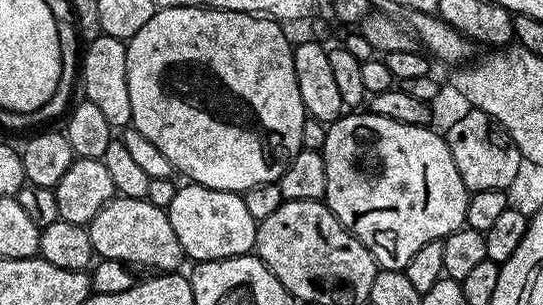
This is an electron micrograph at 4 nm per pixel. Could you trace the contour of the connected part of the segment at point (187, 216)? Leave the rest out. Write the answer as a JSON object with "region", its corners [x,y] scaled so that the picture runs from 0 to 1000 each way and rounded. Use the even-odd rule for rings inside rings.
{"region":[[[348,597],[328,613],[308,692],[335,830],[346,849],[350,839],[355,859],[455,839],[471,816],[477,725],[462,715],[446,633],[413,630]]]}

